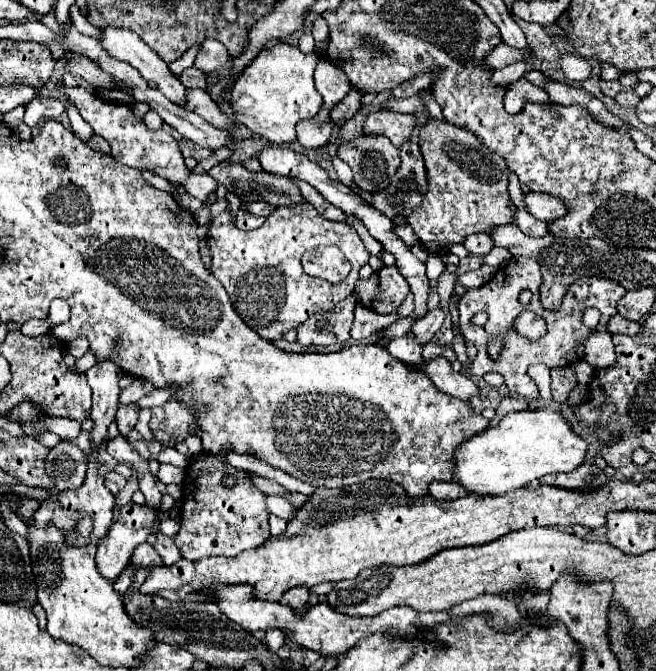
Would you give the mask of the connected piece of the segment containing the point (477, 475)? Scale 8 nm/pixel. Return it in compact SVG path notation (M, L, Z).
M550 408L522 410L504 416L496 428L468 438L456 450L454 480L476 494L504 494L524 488L544 474L572 472L584 464L588 442L580 438L558 412Z

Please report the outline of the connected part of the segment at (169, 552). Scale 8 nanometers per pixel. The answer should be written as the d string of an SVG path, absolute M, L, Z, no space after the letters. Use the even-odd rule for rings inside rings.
M158 532L158 534L156 534L154 550L156 550L156 552L158 552L158 556L162 558L162 564L164 564L164 566L170 566L170 564L174 564L174 562L178 562L178 560L180 560L178 548L174 546L172 538L164 536L162 532Z

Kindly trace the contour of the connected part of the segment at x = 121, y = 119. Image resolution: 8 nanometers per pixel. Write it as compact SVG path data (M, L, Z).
M62 86L62 92L68 96L70 102L74 102L74 106L78 108L78 112L82 114L82 118L92 126L92 130L98 136L104 136L104 140L108 140L110 144L110 154L112 158L116 158L120 164L126 164L130 168L138 168L138 170L150 170L162 178L166 178L172 184L182 186L190 196L208 202L208 196L212 192L216 192L218 182L214 178L210 178L208 174L192 174L184 160L182 160L182 152L178 142L172 138L170 132L166 130L148 130L144 120L134 116L130 106L122 106L122 104L112 104L102 100L96 92L88 90L88 88L76 88L72 92L70 86Z

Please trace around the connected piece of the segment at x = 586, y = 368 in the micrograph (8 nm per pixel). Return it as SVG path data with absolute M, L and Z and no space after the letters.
M584 360L574 364L574 372L576 372L580 384L588 384L588 382L594 378L594 368L592 368L588 362L584 362Z

